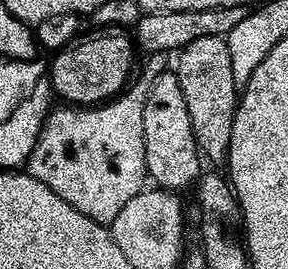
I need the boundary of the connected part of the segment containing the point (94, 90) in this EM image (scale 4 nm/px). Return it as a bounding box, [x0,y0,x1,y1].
[48,32,134,106]

